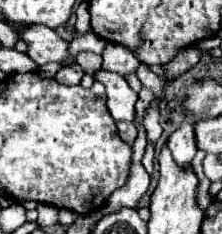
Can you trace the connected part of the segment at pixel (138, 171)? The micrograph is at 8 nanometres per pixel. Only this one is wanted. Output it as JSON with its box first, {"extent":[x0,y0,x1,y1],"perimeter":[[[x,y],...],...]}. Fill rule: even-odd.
{"extent":[105,120,149,214],"perimeter":[[[135,120],[135,126],[139,130],[139,136],[133,144],[133,160],[131,160],[131,172],[129,172],[129,178],[127,182],[115,190],[109,198],[107,198],[107,204],[105,204],[105,214],[109,214],[111,210],[117,210],[121,206],[129,206],[129,208],[135,208],[139,204],[139,200],[143,198],[143,194],[147,192],[149,188],[149,174],[145,172],[143,164],[141,164],[141,158],[145,154],[145,146],[147,146],[147,138],[145,138],[145,128],[141,124],[137,124]]]}

